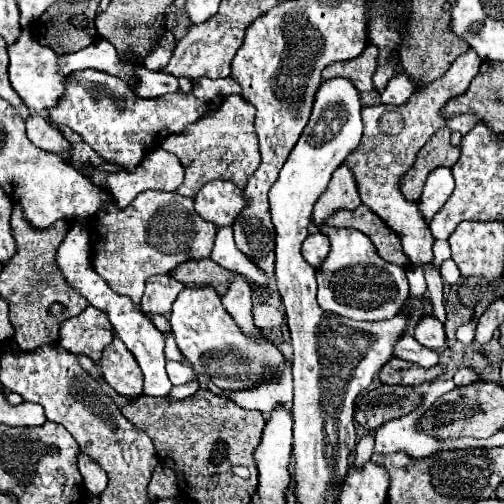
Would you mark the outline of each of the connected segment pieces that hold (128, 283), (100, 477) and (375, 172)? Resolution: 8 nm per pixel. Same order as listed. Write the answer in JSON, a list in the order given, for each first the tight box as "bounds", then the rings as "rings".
[{"bounds":[88,191,218,305],"rings":[[[142,191],[128,207],[120,209],[114,201],[114,195],[110,195],[108,201],[100,207],[100,213],[96,213],[88,221],[90,231],[90,245],[92,245],[92,267],[94,271],[120,295],[128,295],[134,305],[140,305],[144,283],[150,275],[156,273],[168,273],[176,265],[188,261],[188,259],[204,259],[210,255],[218,227],[210,221],[204,221],[196,215],[192,209],[192,201],[168,191]]]},{"bounds":[78,453,106,495],"rings":[[[84,453],[80,455],[80,461],[78,461],[78,469],[82,473],[82,479],[84,479],[84,487],[92,493],[92,495],[100,495],[104,489],[106,489],[106,473],[90,459],[86,457]]]},{"bounds":[348,49,480,265],"rings":[[[470,49],[468,53],[460,55],[458,61],[452,63],[448,73],[440,77],[436,83],[432,81],[426,85],[422,91],[414,93],[406,105],[394,107],[394,105],[384,105],[380,103],[378,107],[364,107],[362,109],[362,121],[364,121],[364,141],[348,161],[348,169],[356,177],[356,187],[360,193],[360,199],[364,205],[368,205],[382,221],[386,221],[394,231],[398,231],[402,239],[402,249],[408,255],[408,259],[414,265],[424,265],[432,261],[432,243],[434,237],[424,221],[424,217],[418,211],[418,205],[414,201],[408,201],[400,193],[400,181],[406,175],[406,171],[414,165],[418,151],[432,139],[434,133],[440,129],[450,129],[450,131],[460,131],[466,135],[472,125],[476,125],[478,117],[476,115],[454,115],[450,119],[442,117],[444,105],[456,97],[462,95],[470,81],[476,77],[480,67],[480,57]]]}]

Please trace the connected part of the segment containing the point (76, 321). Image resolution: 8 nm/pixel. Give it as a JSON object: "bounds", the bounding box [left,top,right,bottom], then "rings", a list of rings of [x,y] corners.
{"bounds":[60,307,112,361],"rings":[[[86,307],[78,317],[66,319],[60,325],[60,345],[72,353],[84,353],[94,361],[112,343],[112,337],[110,321],[94,307]]]}

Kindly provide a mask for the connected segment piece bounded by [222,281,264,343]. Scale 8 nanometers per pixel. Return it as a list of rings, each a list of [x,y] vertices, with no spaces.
[[[232,281],[232,289],[222,297],[226,311],[232,315],[240,331],[254,339],[256,343],[264,341],[262,331],[254,325],[254,315],[252,315],[252,291],[248,291],[248,281]]]

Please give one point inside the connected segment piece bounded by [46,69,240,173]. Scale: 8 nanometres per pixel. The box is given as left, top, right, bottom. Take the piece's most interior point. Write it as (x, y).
(120, 127)

